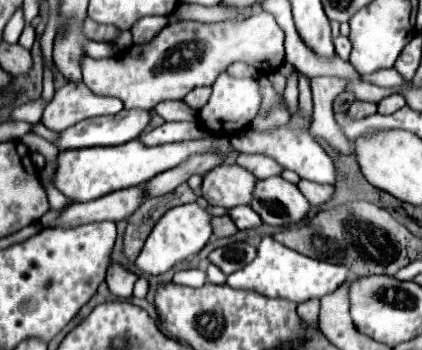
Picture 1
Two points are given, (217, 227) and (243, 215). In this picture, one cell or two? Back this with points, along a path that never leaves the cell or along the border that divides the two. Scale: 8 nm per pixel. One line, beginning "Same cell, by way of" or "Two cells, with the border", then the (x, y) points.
Two cells, with the border (228, 215), (234, 221), (234, 224), (238, 227), (239, 230)

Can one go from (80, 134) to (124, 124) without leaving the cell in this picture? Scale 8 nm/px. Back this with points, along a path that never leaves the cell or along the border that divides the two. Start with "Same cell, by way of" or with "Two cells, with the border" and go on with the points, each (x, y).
Same cell, by way of (103, 135)

